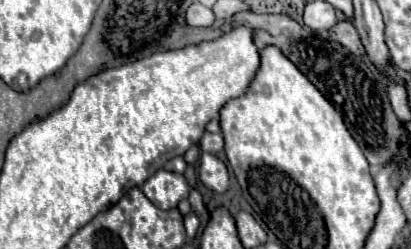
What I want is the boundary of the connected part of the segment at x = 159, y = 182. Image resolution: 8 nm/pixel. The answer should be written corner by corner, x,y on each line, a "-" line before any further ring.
160,168
142,184
142,192
148,196
148,200
162,210
174,208
182,198
188,196
188,190
190,186
182,174
164,168

